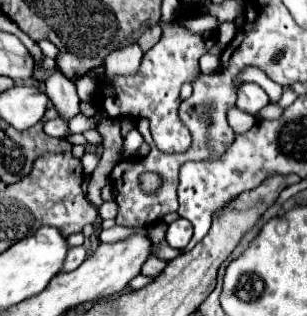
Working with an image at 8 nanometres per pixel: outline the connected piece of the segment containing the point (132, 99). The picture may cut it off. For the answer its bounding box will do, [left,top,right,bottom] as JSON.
[89,24,217,152]

